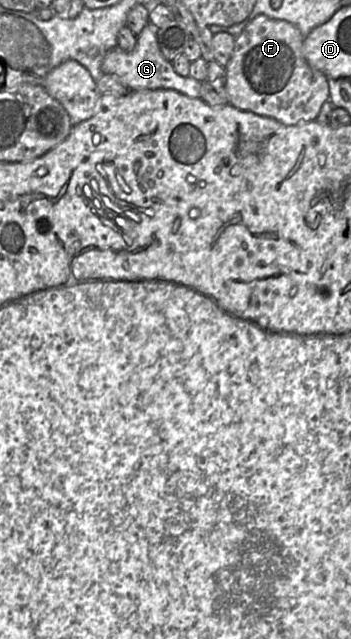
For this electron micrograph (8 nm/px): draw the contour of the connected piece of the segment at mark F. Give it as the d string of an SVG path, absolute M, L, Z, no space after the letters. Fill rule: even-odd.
M256 16L235 38L234 50L225 66L225 89L230 105L243 112L253 113L292 126L315 121L322 105L329 100L328 77L312 68L303 56L303 40L298 28L284 20Z

